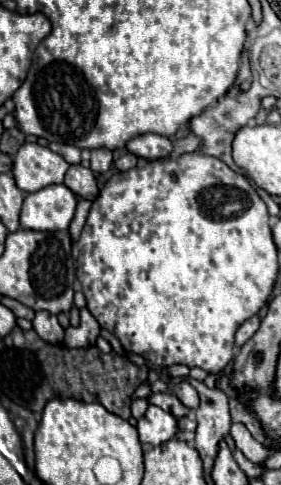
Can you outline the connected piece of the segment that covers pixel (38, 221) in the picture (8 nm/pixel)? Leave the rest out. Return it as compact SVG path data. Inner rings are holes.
M53 185L53 187L43 187L41 191L29 193L25 197L23 209L21 209L21 227L23 229L33 229L33 231L67 231L73 213L75 213L77 199L71 189L65 185Z

